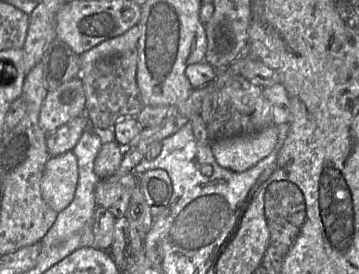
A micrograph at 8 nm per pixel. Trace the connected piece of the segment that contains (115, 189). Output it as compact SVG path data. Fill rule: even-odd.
M134 172L123 176L113 174L100 179L94 191L97 206L105 207L115 218L125 216L132 191L137 184L138 178Z

